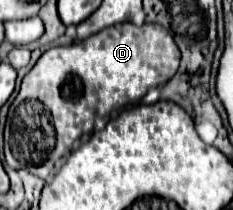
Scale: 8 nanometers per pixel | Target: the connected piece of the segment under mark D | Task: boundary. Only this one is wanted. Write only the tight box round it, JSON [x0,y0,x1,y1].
[20,22,180,178]

